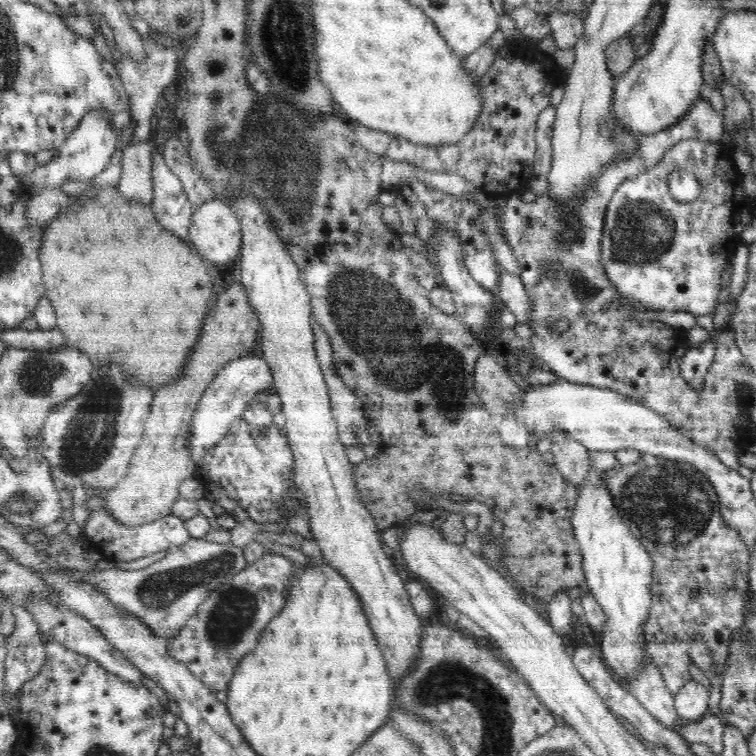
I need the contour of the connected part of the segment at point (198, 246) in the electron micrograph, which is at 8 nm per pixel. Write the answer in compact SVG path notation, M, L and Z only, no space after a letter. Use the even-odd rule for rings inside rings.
M218 197L196 207L186 241L197 250L203 259L216 264L228 264L240 256L243 243L241 232L240 221L232 206L225 199Z

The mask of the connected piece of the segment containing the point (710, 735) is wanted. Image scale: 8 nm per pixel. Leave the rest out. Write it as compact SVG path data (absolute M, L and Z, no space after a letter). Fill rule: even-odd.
M712 714L694 721L682 721L676 732L688 743L706 744L713 754L721 754L724 728L723 721L716 714Z

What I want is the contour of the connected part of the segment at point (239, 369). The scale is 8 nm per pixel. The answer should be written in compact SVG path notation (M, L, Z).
M259 353L248 354L229 360L206 387L198 406L191 418L191 431L189 436L190 457L197 466L200 466L204 456L210 448L228 434L232 423L243 416L247 405L253 400L254 395L260 390L268 391L270 382L273 383L270 367Z

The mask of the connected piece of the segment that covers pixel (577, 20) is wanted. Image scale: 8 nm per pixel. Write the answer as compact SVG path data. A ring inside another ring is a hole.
M555 11L548 15L547 20L551 26L551 36L557 49L573 48L582 37L584 14Z

